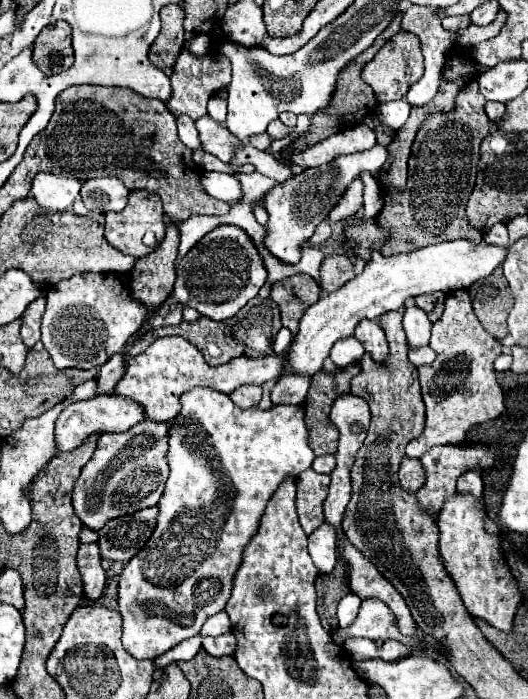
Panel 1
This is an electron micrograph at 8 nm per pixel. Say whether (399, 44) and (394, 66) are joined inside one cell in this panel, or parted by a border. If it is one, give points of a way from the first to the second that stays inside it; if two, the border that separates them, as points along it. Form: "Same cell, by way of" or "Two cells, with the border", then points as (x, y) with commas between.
Same cell, by way of (399, 56)

